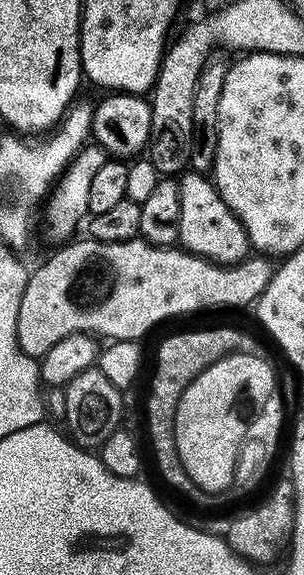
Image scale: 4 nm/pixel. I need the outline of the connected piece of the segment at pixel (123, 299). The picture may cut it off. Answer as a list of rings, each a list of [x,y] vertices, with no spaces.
[[[90,238],[72,239],[70,242],[64,243],[39,269],[32,271],[27,277],[27,285],[25,286],[25,294],[21,294],[21,310],[17,310],[17,342],[19,348],[27,356],[42,358],[48,350],[53,346],[57,346],[57,342],[61,342],[61,338],[69,338],[69,334],[81,334],[86,332],[87,335],[96,338],[102,338],[104,341],[112,340],[137,340],[142,341],[143,335],[150,328],[158,326],[162,320],[167,320],[170,316],[183,316],[186,312],[199,312],[202,308],[239,308],[242,304],[254,305],[258,301],[259,295],[265,290],[265,286],[271,281],[271,273],[273,264],[270,259],[264,258],[262,255],[255,254],[250,258],[243,260],[240,264],[213,264],[205,256],[195,256],[191,252],[184,250],[179,246],[163,248],[160,244],[150,244],[148,240],[136,238],[129,242],[97,242]]]

